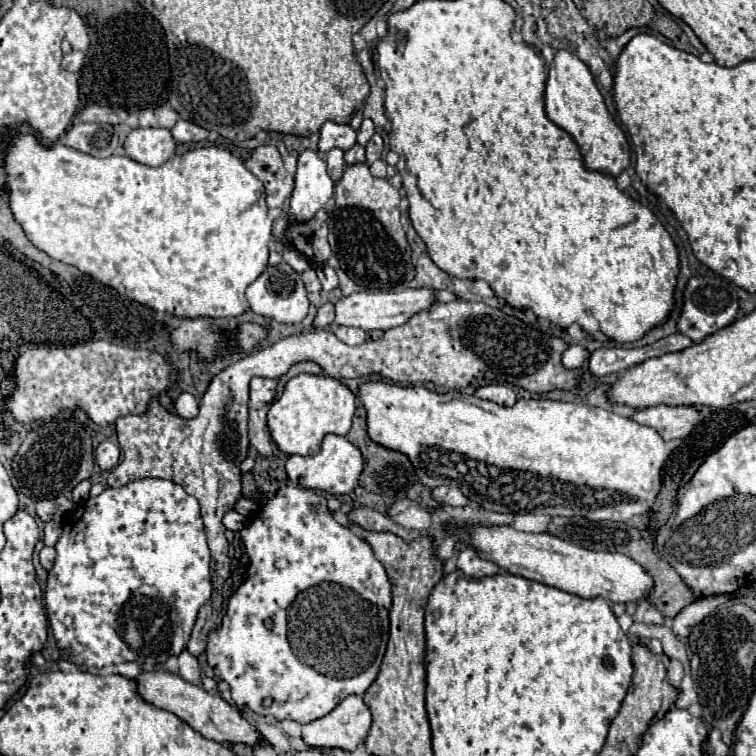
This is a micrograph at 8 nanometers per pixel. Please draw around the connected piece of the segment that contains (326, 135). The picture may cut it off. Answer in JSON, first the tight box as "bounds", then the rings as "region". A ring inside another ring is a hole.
{"bounds":[319,121,355,155],"region":[[[325,121],[321,125],[321,137],[319,137],[319,155],[325,155],[327,151],[339,147],[341,151],[347,151],[355,145],[355,131],[349,125]]]}

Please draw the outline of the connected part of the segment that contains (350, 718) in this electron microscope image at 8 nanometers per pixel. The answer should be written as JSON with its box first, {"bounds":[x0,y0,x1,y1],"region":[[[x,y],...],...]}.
{"bounds":[303,695,371,751],"region":[[[359,695],[343,699],[329,715],[303,725],[303,741],[319,749],[355,751],[369,733],[371,713]]]}

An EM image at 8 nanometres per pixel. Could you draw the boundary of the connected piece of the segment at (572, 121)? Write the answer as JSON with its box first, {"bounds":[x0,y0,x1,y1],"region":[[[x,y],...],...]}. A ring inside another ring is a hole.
{"bounds":[545,51,631,177],"region":[[[557,51],[549,67],[545,87],[545,113],[557,127],[561,127],[573,137],[583,155],[583,163],[589,171],[599,171],[617,177],[623,169],[629,167],[631,149],[625,133],[609,115],[603,103],[603,95],[599,93],[589,67],[569,51]]]}

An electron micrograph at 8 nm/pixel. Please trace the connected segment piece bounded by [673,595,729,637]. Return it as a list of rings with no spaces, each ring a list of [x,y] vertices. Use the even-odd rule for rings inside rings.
[[[715,595],[711,599],[699,599],[687,607],[683,607],[675,617],[673,617],[673,633],[679,637],[687,637],[693,627],[705,617],[709,615],[717,605],[729,601],[729,595]]]

